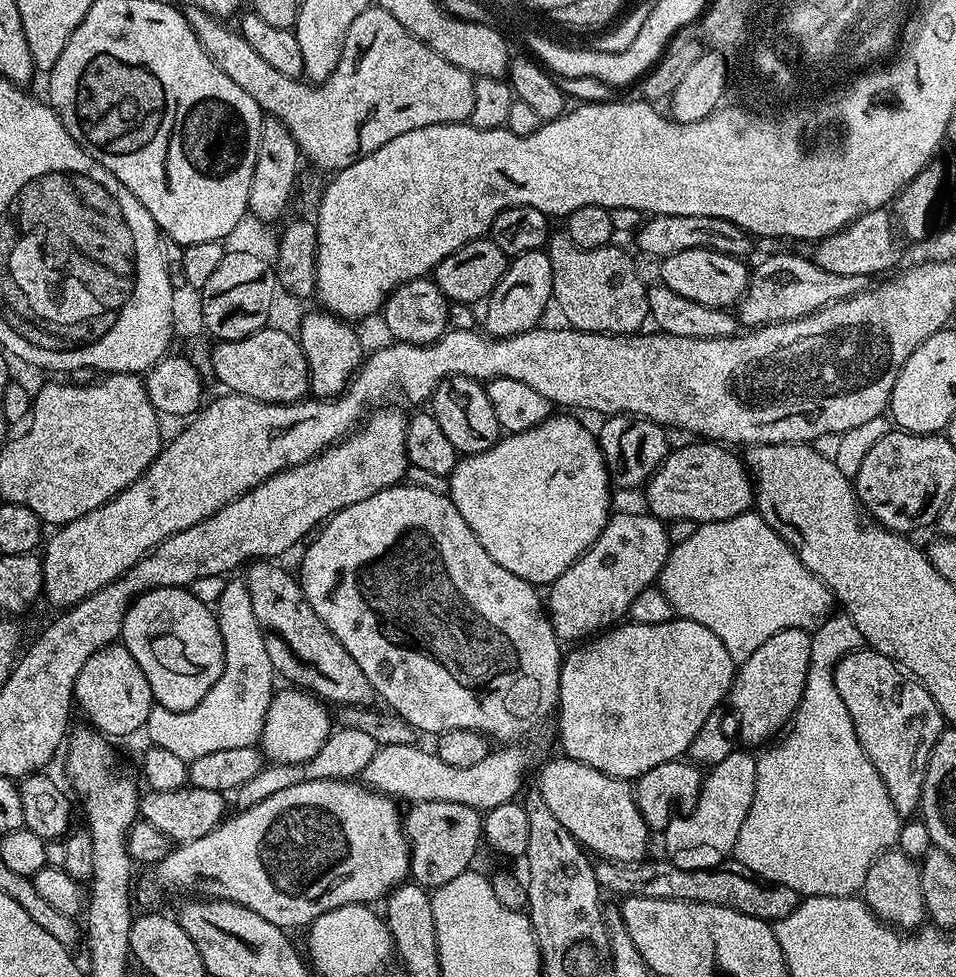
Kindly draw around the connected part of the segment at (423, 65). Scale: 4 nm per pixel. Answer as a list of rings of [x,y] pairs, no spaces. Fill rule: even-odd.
[[[189,3],[183,9],[189,26],[194,30],[198,42],[202,42],[202,50],[210,54],[212,61],[237,84],[254,102],[258,102],[260,111],[268,116],[277,116],[290,130],[294,142],[300,148],[300,155],[316,168],[325,168],[328,174],[335,174],[341,168],[350,166],[366,154],[374,154],[386,142],[398,138],[398,134],[406,134],[410,130],[418,130],[426,126],[439,124],[463,124],[474,110],[473,76],[466,70],[454,66],[454,62],[446,62],[430,46],[426,46],[418,38],[414,38],[398,22],[386,14],[386,10],[370,6],[354,18],[354,26],[346,34],[346,42],[342,46],[342,58],[338,58],[338,66],[334,66],[334,74],[320,84],[301,82],[297,77],[281,74],[269,66],[265,60],[250,47],[250,42],[240,36],[239,31],[227,28],[223,19],[203,12],[198,6]]]

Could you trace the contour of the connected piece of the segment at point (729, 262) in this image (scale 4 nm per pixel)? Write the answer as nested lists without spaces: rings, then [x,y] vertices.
[[[705,248],[682,250],[682,254],[666,256],[659,261],[659,279],[666,286],[670,286],[670,290],[682,294],[682,298],[694,298],[694,302],[702,302],[702,306],[731,309],[743,296],[745,290],[748,289],[750,268],[749,265],[746,266],[744,263],[745,261],[741,257],[731,256],[730,254],[718,254],[714,250],[706,250]]]

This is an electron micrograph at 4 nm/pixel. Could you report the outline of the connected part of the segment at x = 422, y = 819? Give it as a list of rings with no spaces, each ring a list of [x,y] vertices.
[[[417,800],[412,808],[403,813],[404,832],[408,835],[408,849],[412,852],[410,858],[410,876],[415,883],[429,890],[441,888],[450,878],[458,878],[458,874],[469,871],[473,867],[472,859],[476,851],[482,848],[482,833],[484,821],[477,808],[462,806],[462,802],[426,802]]]

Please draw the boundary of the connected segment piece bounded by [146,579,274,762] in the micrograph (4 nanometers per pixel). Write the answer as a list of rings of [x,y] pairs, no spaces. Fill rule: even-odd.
[[[229,579],[225,583],[222,590],[222,598],[214,606],[216,614],[216,621],[218,622],[218,630],[222,634],[224,639],[224,669],[222,674],[218,678],[218,682],[214,682],[214,686],[210,686],[210,690],[206,694],[206,698],[202,698],[202,702],[198,702],[198,706],[194,706],[194,710],[186,710],[185,712],[175,712],[174,710],[166,710],[159,706],[153,706],[150,710],[150,718],[146,725],[146,733],[155,747],[162,750],[170,750],[173,754],[178,754],[178,758],[191,762],[194,758],[202,758],[202,754],[210,754],[214,750],[234,750],[235,748],[251,748],[259,741],[262,734],[262,726],[266,722],[266,710],[270,706],[272,701],[272,694],[274,691],[274,685],[272,685],[272,679],[274,679],[274,673],[272,671],[272,663],[270,662],[270,654],[266,654],[266,642],[264,641],[264,631],[258,626],[258,618],[254,618],[254,606],[250,600],[250,590],[247,583],[243,579],[232,580]]]

